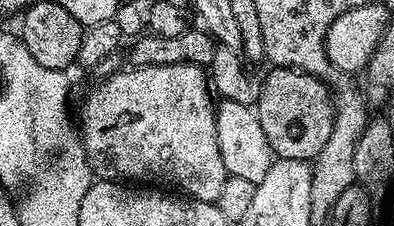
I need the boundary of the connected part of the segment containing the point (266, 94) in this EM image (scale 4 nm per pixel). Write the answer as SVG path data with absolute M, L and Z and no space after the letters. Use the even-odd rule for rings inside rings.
M272 66L258 80L254 111L273 155L282 160L313 159L330 136L335 112L329 87L316 76L291 66Z

